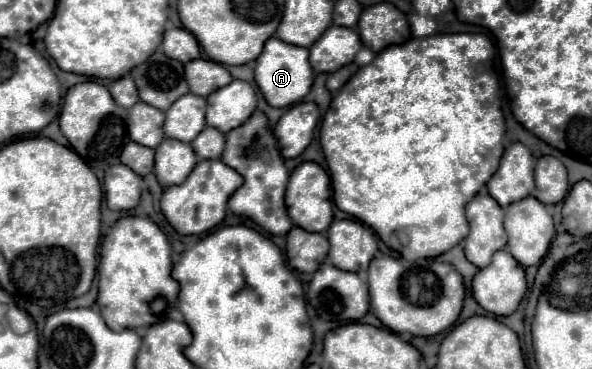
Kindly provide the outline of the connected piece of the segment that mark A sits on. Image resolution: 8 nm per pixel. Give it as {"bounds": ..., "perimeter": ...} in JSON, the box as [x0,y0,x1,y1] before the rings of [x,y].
{"bounds":[255,38,313,108],"perimeter":[[[269,38],[261,56],[255,60],[255,82],[263,92],[265,100],[275,108],[285,108],[301,102],[313,84],[313,70],[309,66],[309,50],[301,46],[291,46],[279,38]]]}

